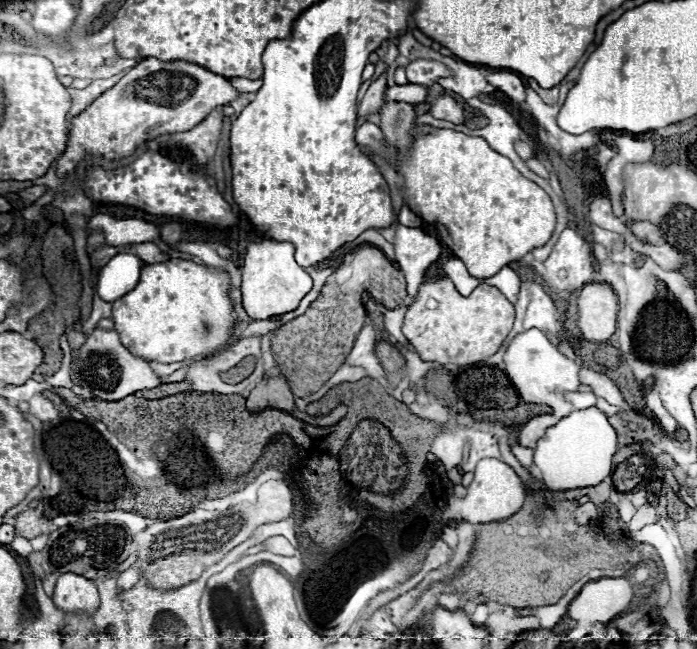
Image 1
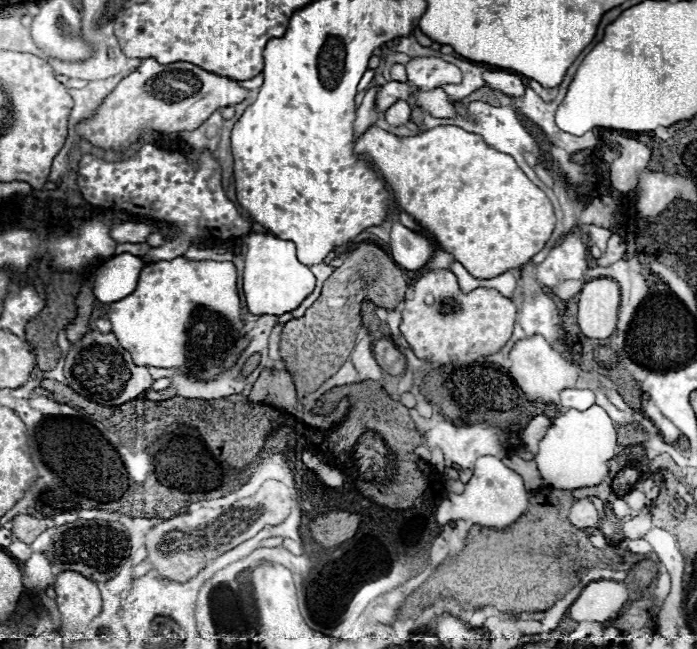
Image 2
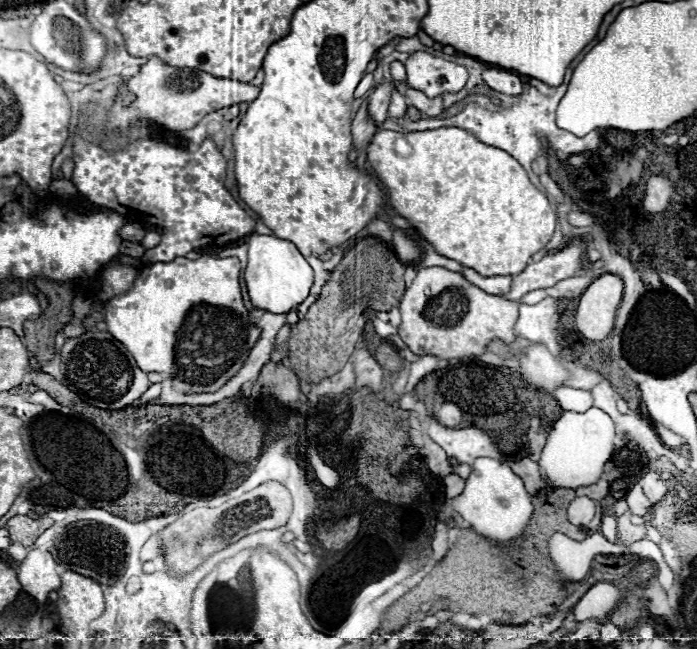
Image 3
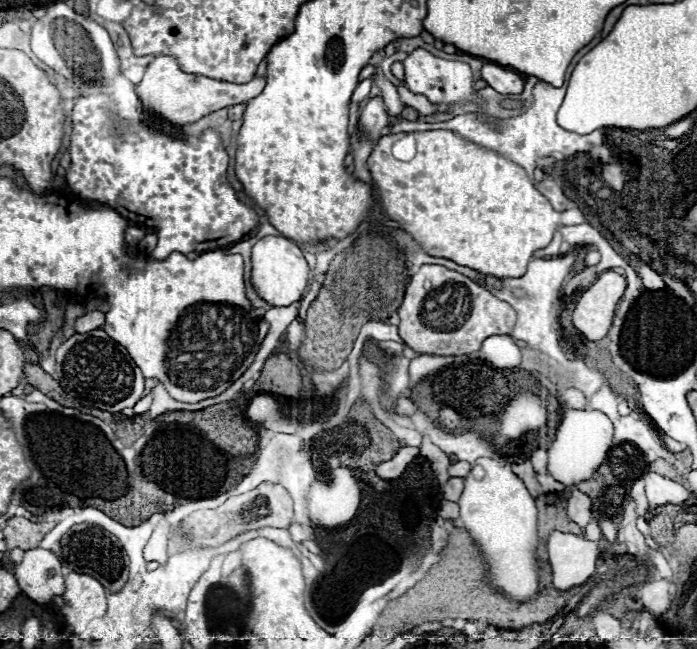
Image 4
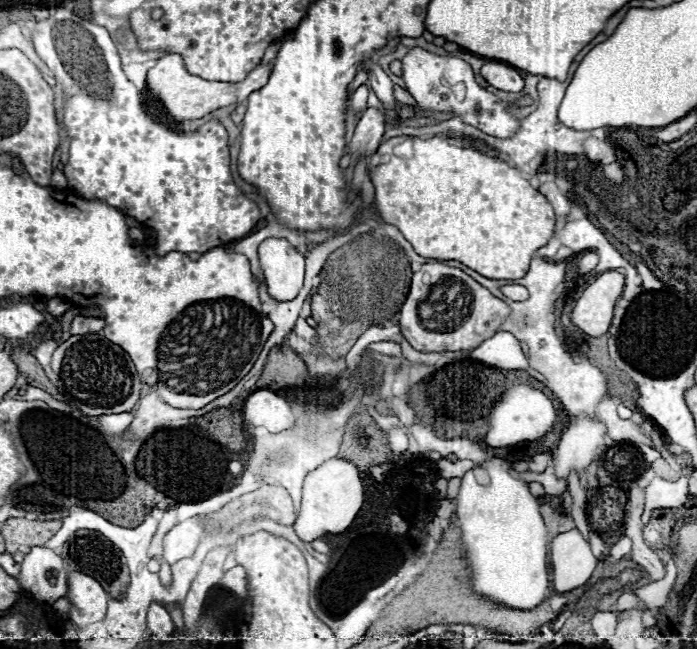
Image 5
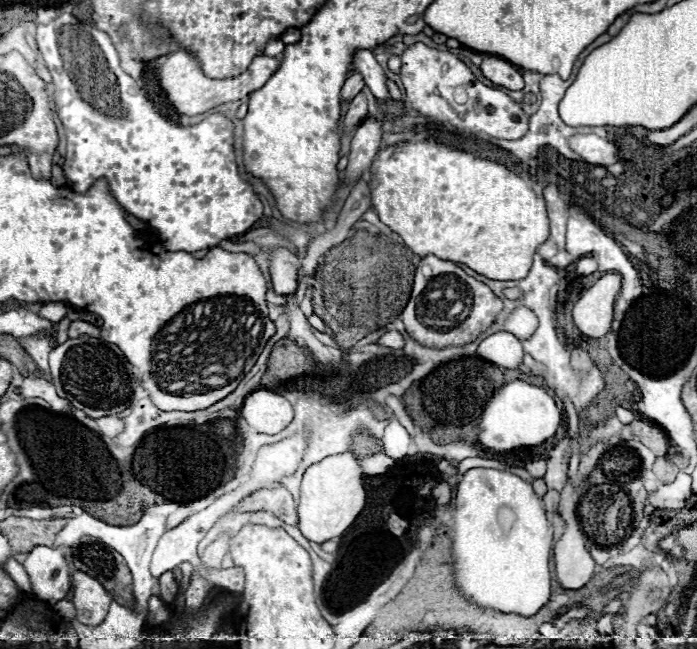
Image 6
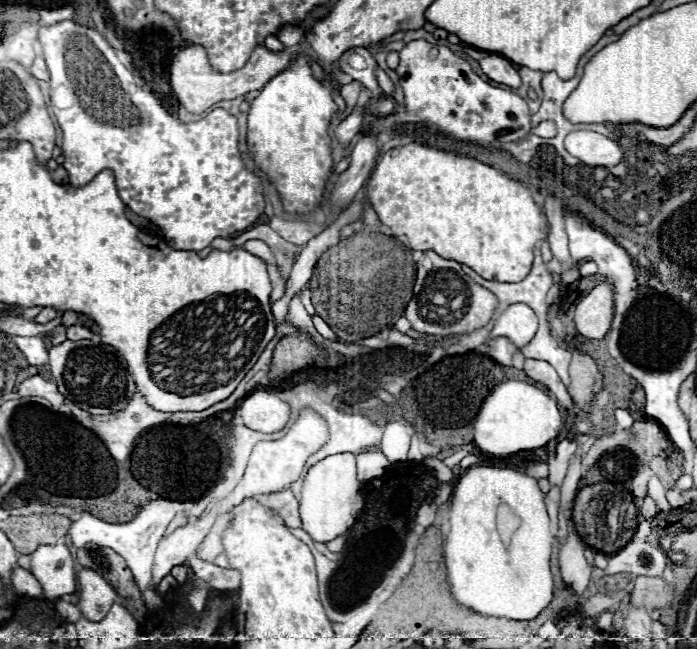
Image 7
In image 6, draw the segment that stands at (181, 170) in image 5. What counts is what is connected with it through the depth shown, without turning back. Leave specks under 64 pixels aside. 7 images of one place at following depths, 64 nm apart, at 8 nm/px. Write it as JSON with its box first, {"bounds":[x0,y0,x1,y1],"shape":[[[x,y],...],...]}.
{"bounds":[38,14,262,252],"shape":[[[62,14],[50,24],[38,24],[38,48],[54,80],[56,114],[66,130],[66,162],[62,166],[68,186],[86,192],[98,178],[108,178],[112,196],[124,210],[148,220],[160,232],[166,250],[198,252],[216,246],[220,240],[244,234],[262,218],[262,202],[252,184],[238,172],[234,156],[234,124],[216,112],[196,126],[182,126],[162,116],[146,90],[140,88],[118,62],[118,54],[106,32]]]}

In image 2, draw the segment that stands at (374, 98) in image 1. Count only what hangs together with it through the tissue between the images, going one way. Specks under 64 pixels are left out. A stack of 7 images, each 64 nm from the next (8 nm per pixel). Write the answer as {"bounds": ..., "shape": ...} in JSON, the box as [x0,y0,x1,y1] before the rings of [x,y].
{"bounds":[354,88,378,138],"shape":[[[368,88],[366,96],[364,96],[364,102],[356,110],[356,122],[354,122],[354,134],[356,134],[356,138],[362,136],[364,132],[368,132],[374,126],[374,122],[378,120],[378,114],[376,114],[376,108],[374,108],[376,90],[378,88]]]}

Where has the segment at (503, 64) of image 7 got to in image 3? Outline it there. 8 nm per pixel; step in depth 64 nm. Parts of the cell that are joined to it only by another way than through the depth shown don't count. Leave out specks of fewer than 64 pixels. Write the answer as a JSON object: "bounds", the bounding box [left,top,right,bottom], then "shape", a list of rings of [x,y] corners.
{"bounds":[482,68,522,96],"shape":[[[484,68],[482,72],[484,82],[490,88],[496,88],[502,94],[510,94],[510,96],[518,96],[522,94],[522,78],[508,72],[508,70],[500,70],[500,68]]]}

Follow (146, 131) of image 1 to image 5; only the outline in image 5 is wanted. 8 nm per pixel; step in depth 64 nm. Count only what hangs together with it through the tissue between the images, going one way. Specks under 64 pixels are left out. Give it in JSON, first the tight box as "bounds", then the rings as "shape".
{"bounds":[146,54,272,122],"shape":[[[166,54],[162,56],[156,66],[152,70],[148,70],[148,78],[146,78],[146,86],[150,90],[152,96],[156,96],[164,108],[168,110],[168,114],[172,118],[176,118],[178,122],[182,120],[196,120],[206,116],[208,112],[222,108],[222,106],[230,106],[230,104],[238,104],[244,102],[252,90],[258,90],[266,84],[268,76],[270,76],[270,68],[272,64],[258,64],[254,70],[250,70],[250,74],[240,80],[240,82],[216,82],[216,80],[204,80],[200,76],[194,76],[186,70],[184,66],[184,58],[178,54]]]}

